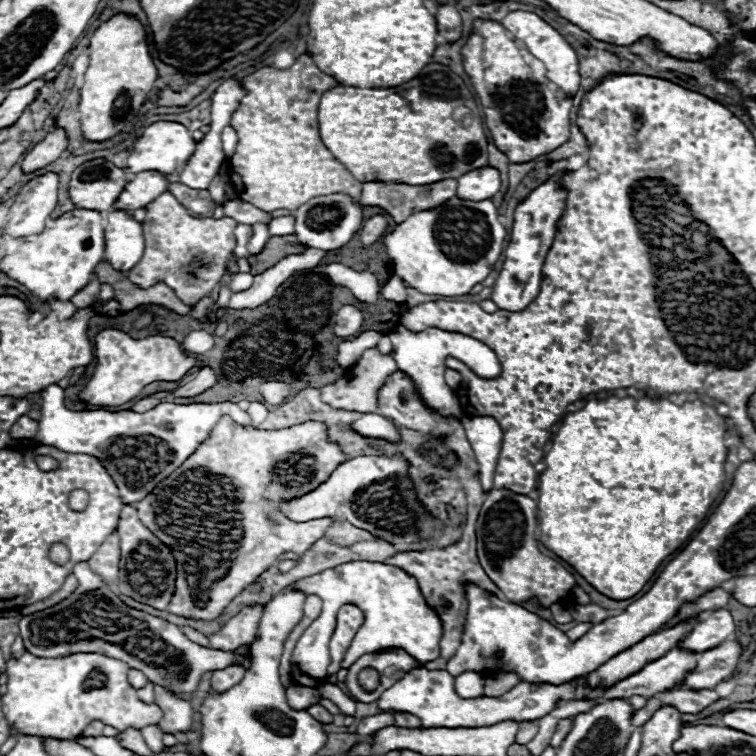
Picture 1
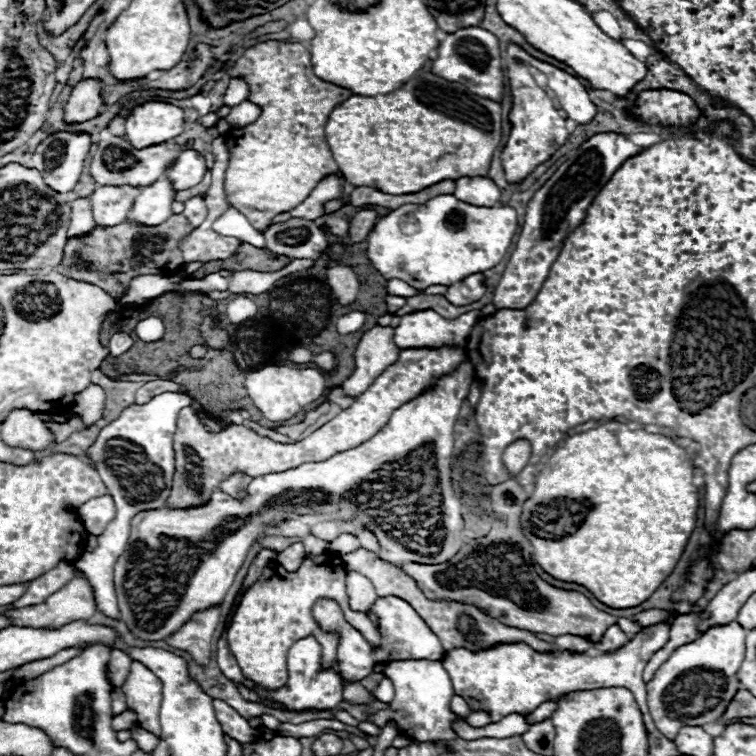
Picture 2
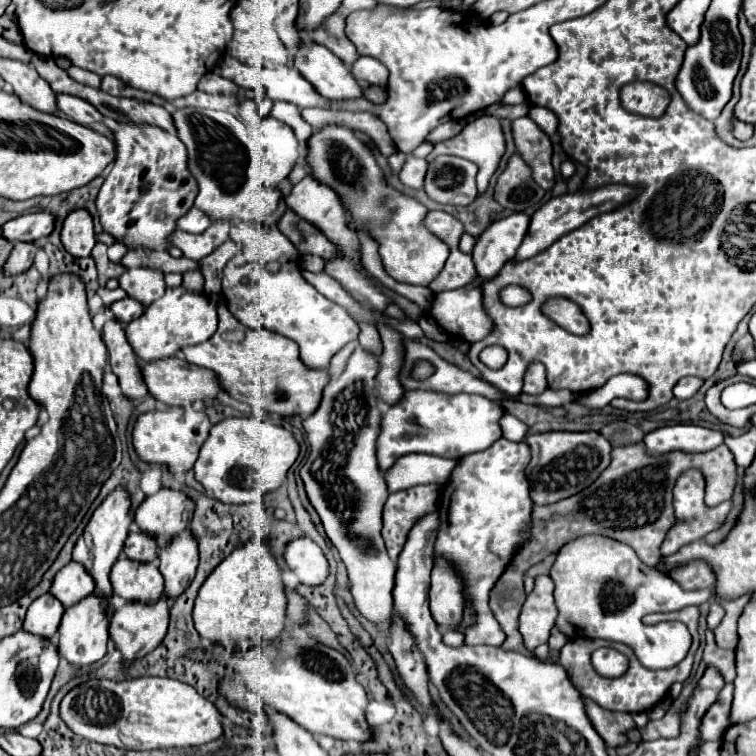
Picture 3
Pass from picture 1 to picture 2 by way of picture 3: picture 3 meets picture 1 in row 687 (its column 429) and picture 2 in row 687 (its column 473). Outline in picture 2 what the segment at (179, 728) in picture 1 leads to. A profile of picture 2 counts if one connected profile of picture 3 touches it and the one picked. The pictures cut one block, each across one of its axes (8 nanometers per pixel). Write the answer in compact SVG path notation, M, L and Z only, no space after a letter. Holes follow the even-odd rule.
M132 662L122 692L128 708L138 714L138 726L160 736L158 710L162 702L162 682L140 662Z

